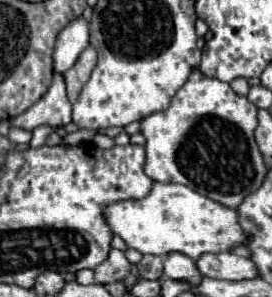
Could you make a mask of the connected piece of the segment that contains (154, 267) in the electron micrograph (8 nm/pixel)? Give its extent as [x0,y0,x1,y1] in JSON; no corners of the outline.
[137,254,163,280]

